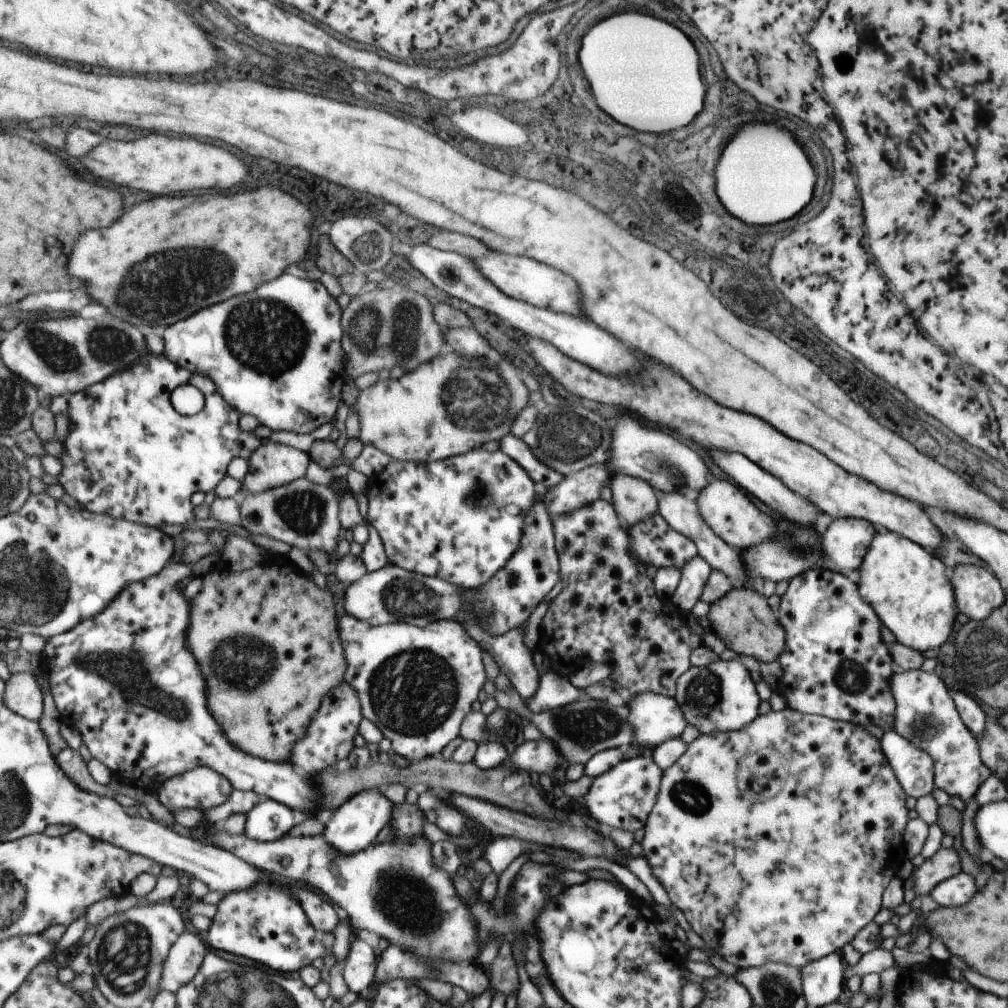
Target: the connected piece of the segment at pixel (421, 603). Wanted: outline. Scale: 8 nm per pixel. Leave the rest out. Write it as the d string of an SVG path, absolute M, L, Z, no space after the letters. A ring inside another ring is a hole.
M388 563L384 568L367 573L349 586L345 594L345 609L354 618L366 621L372 626L395 622L412 623L418 627L432 625L438 620L455 620L458 612L474 614L478 625L482 624L484 612L476 610L476 604L470 604L462 598L462 587L444 582L438 577L424 576L408 572L404 567Z

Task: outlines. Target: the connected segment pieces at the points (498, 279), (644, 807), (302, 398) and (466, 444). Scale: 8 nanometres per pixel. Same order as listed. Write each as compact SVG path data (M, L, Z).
M492 252L490 256L478 256L478 258L474 258L473 262L474 266L478 268L479 274L488 278L504 294L527 302L536 308L543 308L558 314L570 314L570 316L588 320L586 314L582 312L584 302L582 302L580 284L572 276L560 272L558 268L542 262L534 262L530 258L508 256L508 254L500 254L500 252Z
M652 754L624 758L608 772L594 777L588 793L580 800L583 810L598 823L606 824L612 829L622 828L636 832L640 828L646 828L647 817L657 801L660 776L663 776L662 768L656 764Z
M284 274L252 294L210 306L188 320L167 327L165 354L181 367L210 376L232 406L236 406L243 415L254 414L262 425L272 431L312 434L322 426L336 422L344 400L342 388L349 382L346 378L348 354L343 344L346 336L344 313L337 298L320 280Z
M449 350L448 354L438 354L436 358L432 358L430 362L424 362L420 364L419 368L412 371L406 371L400 378L389 377L387 379L379 379L376 384L372 384L368 388L359 392L356 403L350 407L350 410L354 410L358 414L358 420L360 422L360 436L363 445L372 445L382 450L393 458L394 460L414 461L414 462L436 462L439 460L446 460L446 458L452 458L461 454L466 454L471 450L482 449L483 444L490 440L500 440L504 436L508 436L512 432L512 424L516 422L518 414L528 406L528 390L526 386L522 384L522 380L518 378L516 374L516 368L512 362L508 362L506 358L502 358L500 362L494 363L487 357L483 358L466 358L462 354L454 350Z

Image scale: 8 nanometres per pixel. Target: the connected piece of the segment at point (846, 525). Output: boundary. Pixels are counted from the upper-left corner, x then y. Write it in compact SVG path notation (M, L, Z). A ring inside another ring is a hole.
M835 518L826 531L818 534L820 539L820 554L826 556L831 566L838 570L858 570L863 564L864 557L867 556L868 549L871 548L871 542L875 540L874 528L868 520L856 520L856 518Z

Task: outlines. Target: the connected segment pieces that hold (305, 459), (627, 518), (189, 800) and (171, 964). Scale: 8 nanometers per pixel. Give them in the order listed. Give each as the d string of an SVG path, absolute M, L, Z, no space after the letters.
M272 440L252 455L249 472L244 480L244 491L264 494L275 488L288 486L308 474L311 454L293 446Z
M615 471L610 482L612 505L628 527L652 518L658 512L656 491L642 478Z
M202 766L175 776L156 794L171 812L184 808L205 812L226 804L234 789L231 779L220 771Z
M194 932L184 933L165 964L162 989L177 993L194 982L207 956L208 948L204 946L204 940Z

